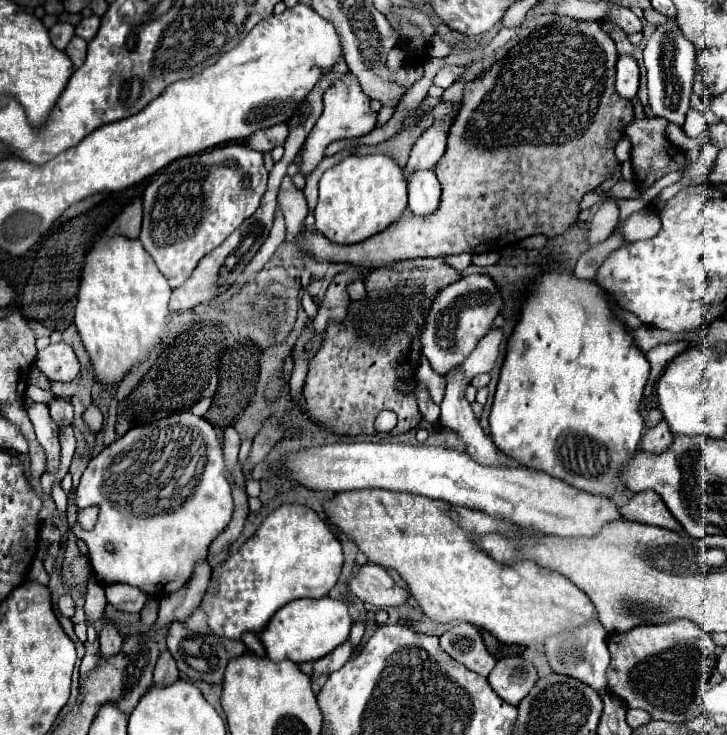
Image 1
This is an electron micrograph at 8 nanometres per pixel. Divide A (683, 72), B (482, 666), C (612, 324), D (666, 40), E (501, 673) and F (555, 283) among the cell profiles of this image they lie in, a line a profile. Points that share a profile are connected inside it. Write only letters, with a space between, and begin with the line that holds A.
A D
B
C F
E

